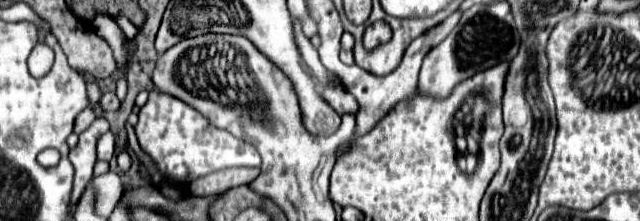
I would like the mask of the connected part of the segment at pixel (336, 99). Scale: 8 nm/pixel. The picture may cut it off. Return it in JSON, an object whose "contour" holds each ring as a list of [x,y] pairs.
{"contour":[[[341,86],[335,88],[335,90],[325,88],[325,90],[321,90],[321,96],[341,114],[345,114],[345,112],[353,112],[355,114],[357,112],[357,100]]]}

